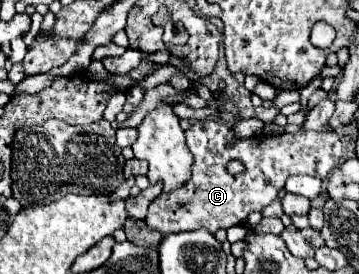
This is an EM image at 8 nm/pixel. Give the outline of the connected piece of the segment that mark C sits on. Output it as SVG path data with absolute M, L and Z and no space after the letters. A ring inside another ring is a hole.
M194 121L194 125L186 131L186 141L188 149L194 155L194 165L192 165L192 179L182 185L178 191L172 191L170 195L160 195L156 197L146 215L146 225L148 229L160 231L162 235L166 233L178 233L178 231L194 231L194 229L208 229L210 233L216 233L218 229L228 229L232 225L242 225L246 217L252 211L262 211L268 203L272 203L278 197L278 191L284 187L284 181L290 175L312 175L318 179L326 179L334 165L342 161L342 143L334 131L328 133L318 133L318 131L298 131L294 135L282 133L274 137L250 137L250 139L236 139L234 131L220 123L220 121ZM228 161L240 161L244 165L242 175L230 175L226 165Z

